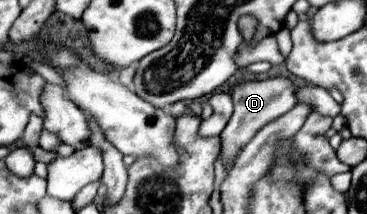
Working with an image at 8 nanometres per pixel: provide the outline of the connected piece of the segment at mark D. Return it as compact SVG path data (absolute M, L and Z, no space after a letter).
M284 76L278 78L268 78L262 82L244 82L242 86L238 86L232 94L232 102L234 102L234 114L228 122L228 126L224 128L224 132L220 134L222 146L220 146L220 160L224 170L228 170L234 164L234 158L244 150L244 144L248 144L248 140L252 140L252 136L256 136L256 132L272 122L274 118L286 114L290 108L294 108L298 104L298 86Z

